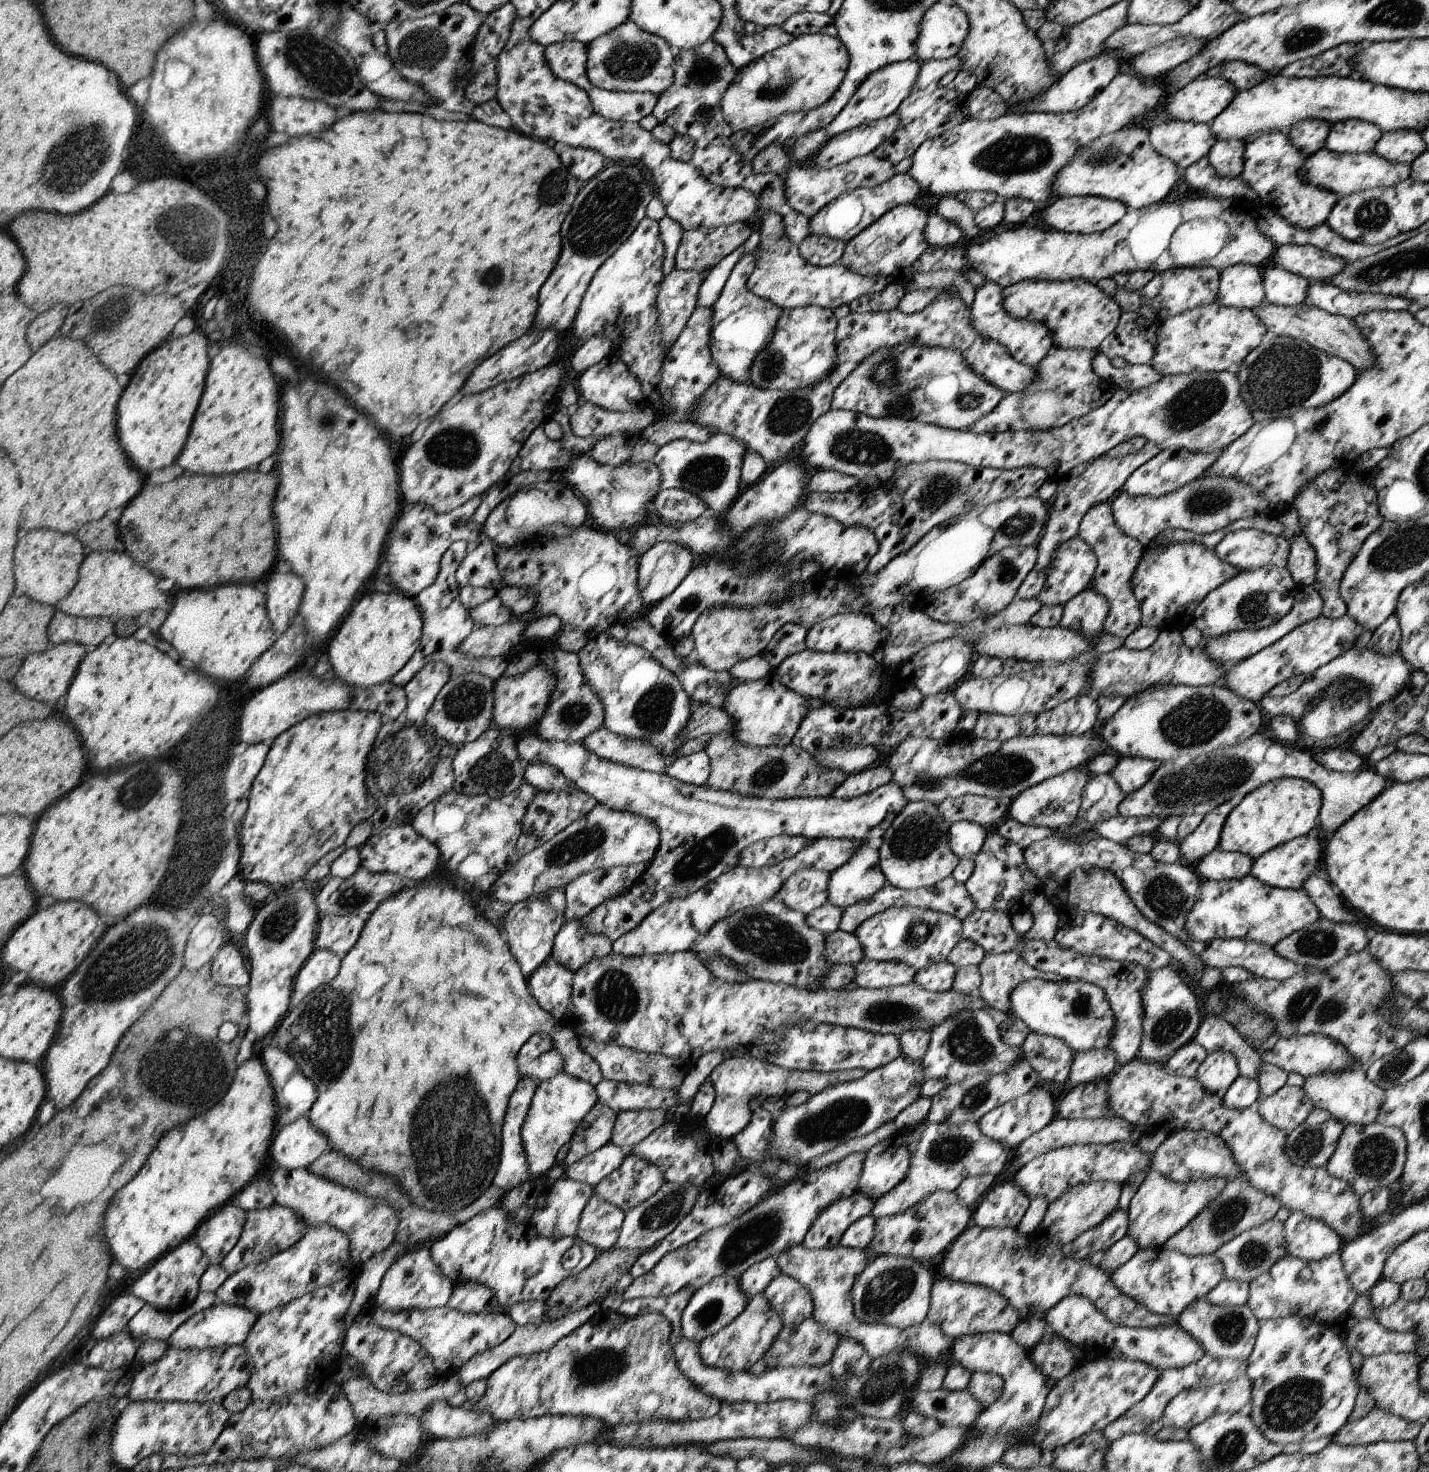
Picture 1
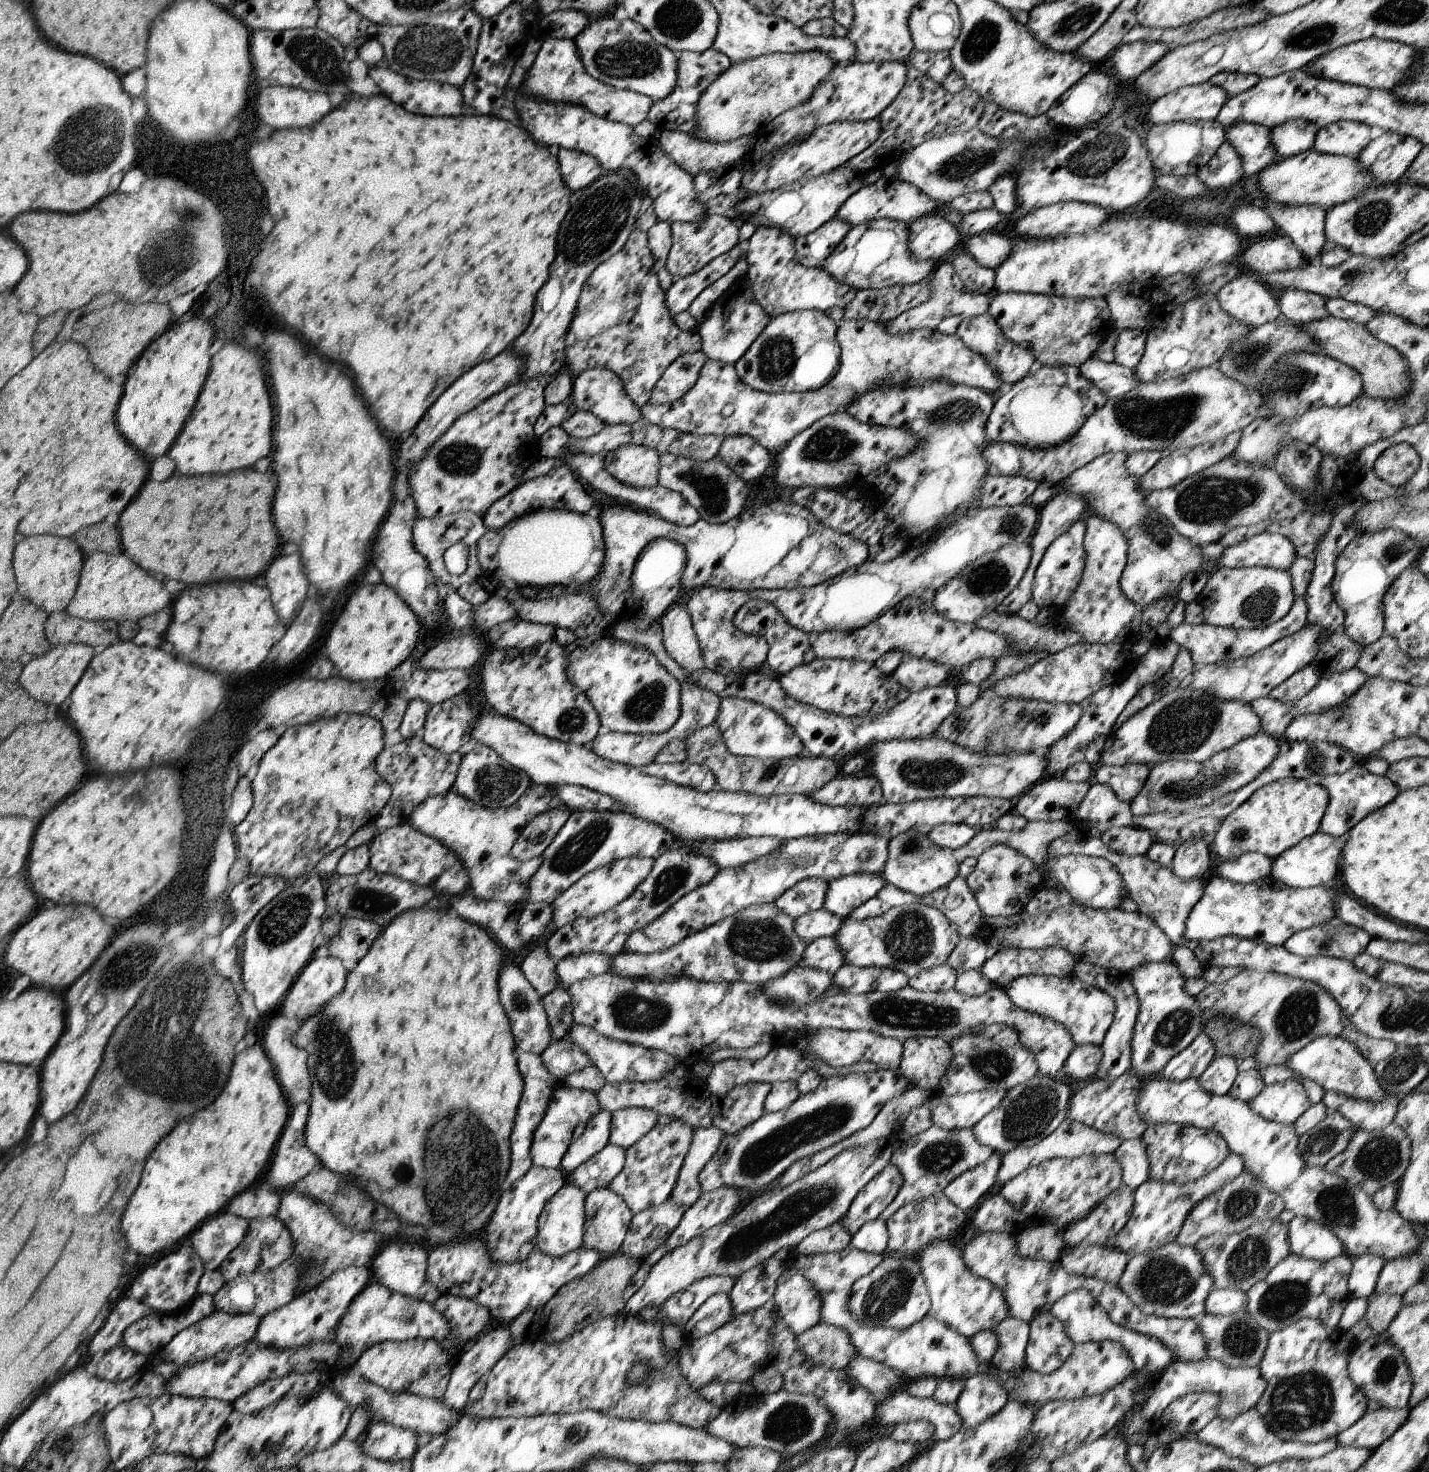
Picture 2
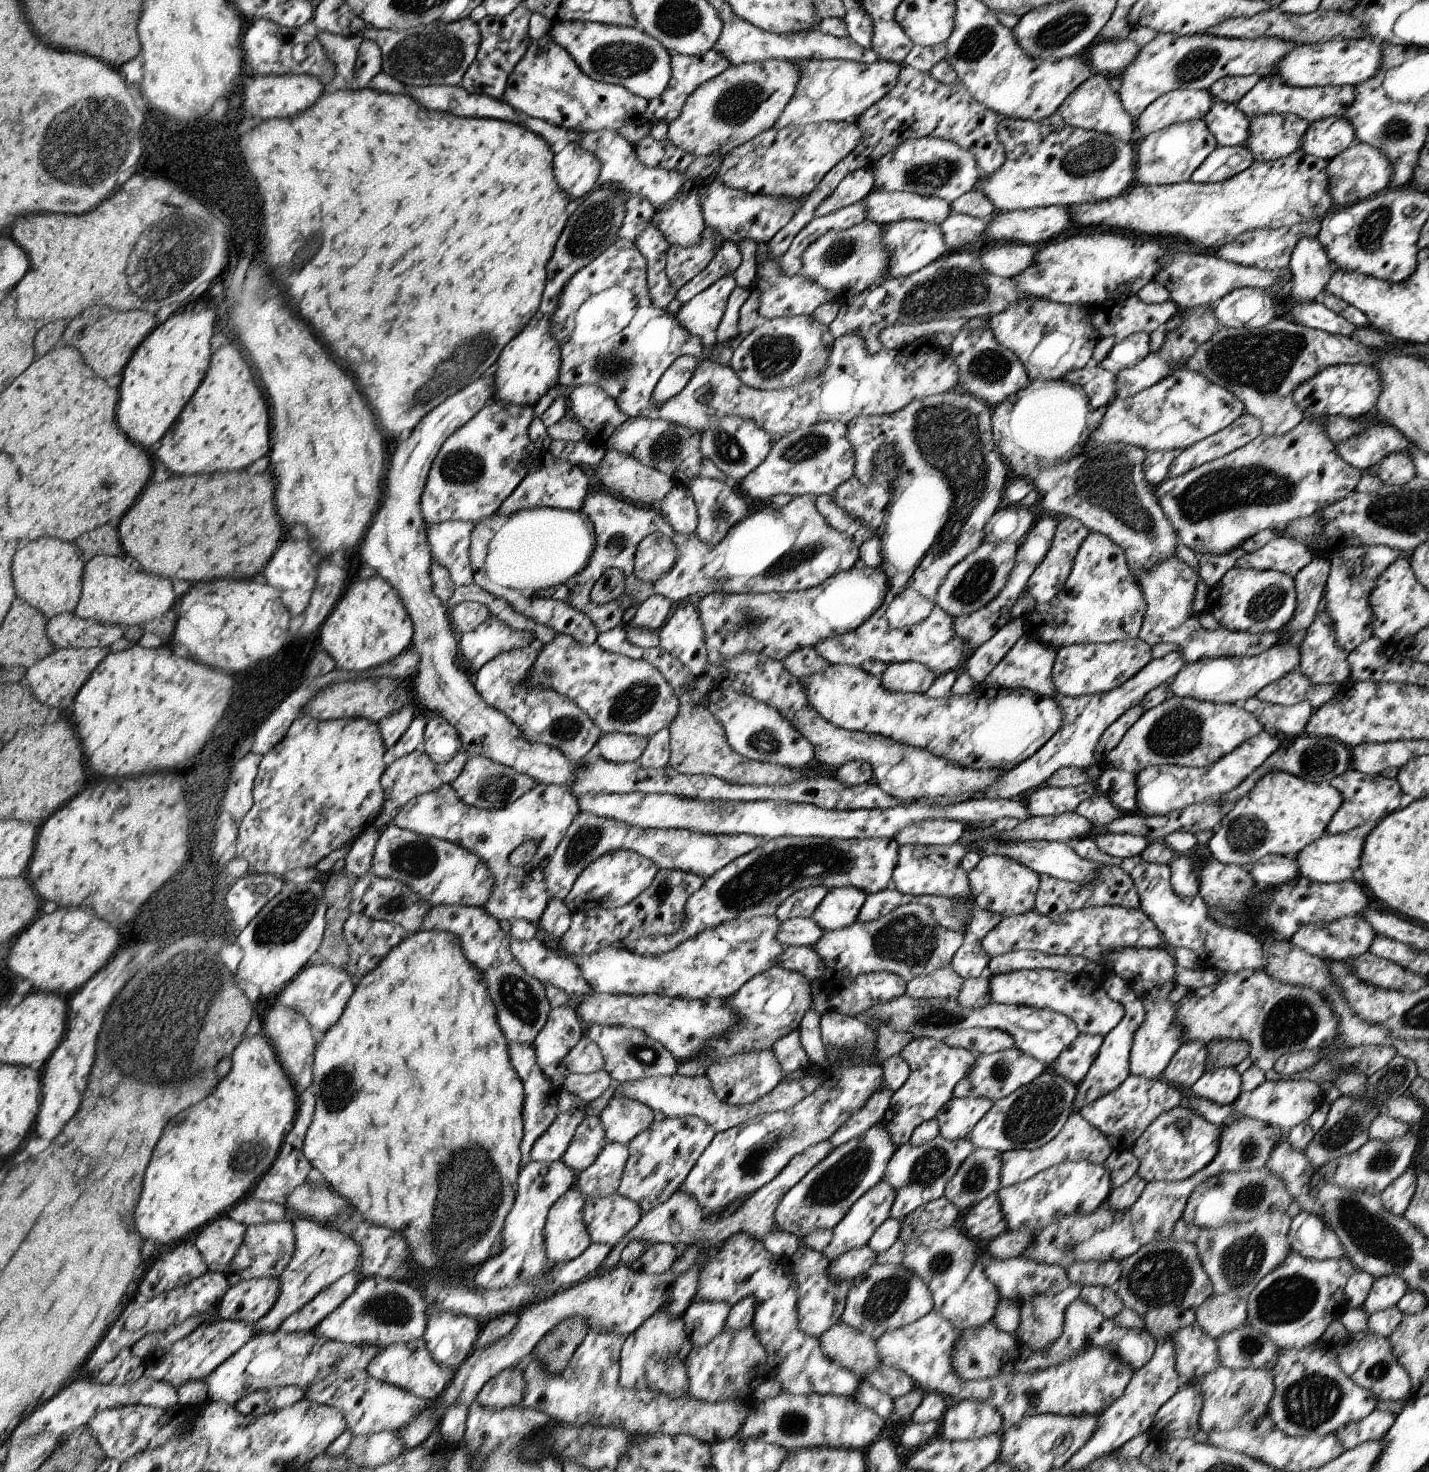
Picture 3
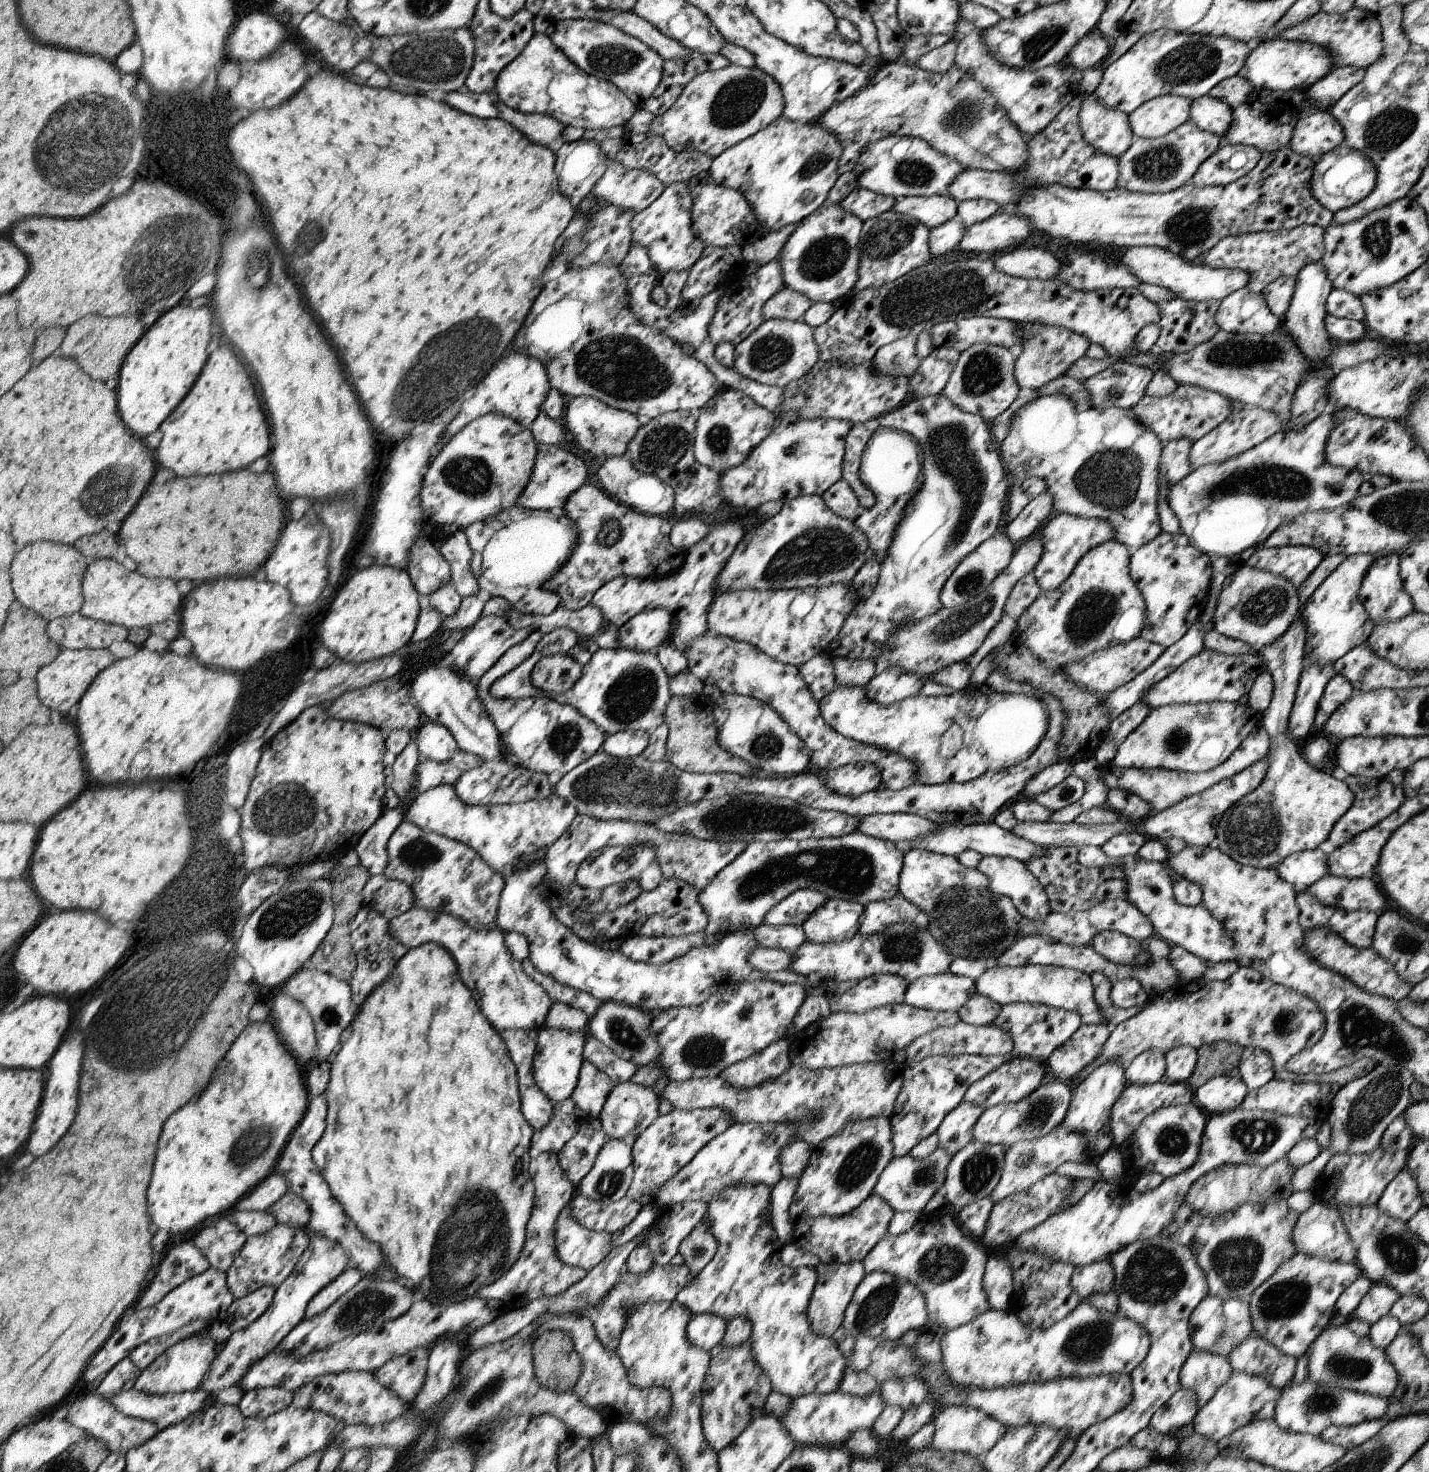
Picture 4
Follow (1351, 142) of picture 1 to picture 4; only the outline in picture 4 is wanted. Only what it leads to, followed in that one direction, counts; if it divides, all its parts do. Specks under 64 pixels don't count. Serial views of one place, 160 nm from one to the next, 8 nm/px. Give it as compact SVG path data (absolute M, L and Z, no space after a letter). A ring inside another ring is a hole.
M1329 110L1300 114L1289 148L1306 157L1320 158L1344 143L1344 128Z

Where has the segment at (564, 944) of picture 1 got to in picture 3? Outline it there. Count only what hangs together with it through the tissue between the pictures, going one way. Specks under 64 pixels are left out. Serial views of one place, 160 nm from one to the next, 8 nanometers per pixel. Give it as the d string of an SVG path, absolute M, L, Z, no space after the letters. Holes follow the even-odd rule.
M500 920L499 922L502 930L505 930L505 933L508 934L510 950L513 952L514 958L518 959L521 966L533 978L540 980L540 982L546 982L546 984L552 984L552 986L556 986L560 990L564 990L575 1009L584 1000L584 996L588 996L588 994L593 992L586 978L582 976L582 970L577 968L574 962L560 948L556 948L555 950L547 948L546 944L540 940L540 937L532 938L532 940L516 940L510 934L511 923L508 920Z

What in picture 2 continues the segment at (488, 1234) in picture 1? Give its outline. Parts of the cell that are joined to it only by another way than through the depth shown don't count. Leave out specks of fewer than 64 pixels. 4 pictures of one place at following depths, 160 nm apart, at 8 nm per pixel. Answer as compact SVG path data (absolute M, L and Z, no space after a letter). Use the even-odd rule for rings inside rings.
M484 1233L470 1236L462 1242L440 1244L428 1250L428 1270L426 1277L430 1284L436 1284L442 1295L474 1298L478 1304L490 1310L492 1324L508 1326L521 1317L527 1309L536 1309L545 1305L554 1294L574 1278L580 1278L594 1269L604 1258L598 1250L584 1246L562 1256L553 1256L532 1250L526 1260L520 1262L494 1262L490 1260L490 1246Z

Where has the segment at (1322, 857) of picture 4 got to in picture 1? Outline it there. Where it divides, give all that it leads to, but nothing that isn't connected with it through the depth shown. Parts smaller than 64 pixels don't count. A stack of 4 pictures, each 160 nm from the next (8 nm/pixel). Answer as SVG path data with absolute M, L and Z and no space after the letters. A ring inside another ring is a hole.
M1221 849L1212 850L1192 868L1196 874L1205 879L1233 880L1250 874L1253 859L1238 852L1225 852Z

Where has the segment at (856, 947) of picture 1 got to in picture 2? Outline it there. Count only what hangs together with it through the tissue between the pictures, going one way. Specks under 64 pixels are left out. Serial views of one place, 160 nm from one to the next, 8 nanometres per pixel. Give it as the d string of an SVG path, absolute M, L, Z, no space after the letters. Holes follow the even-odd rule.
M821 937L808 944L798 964L835 975L845 965L845 956L841 954L836 939Z

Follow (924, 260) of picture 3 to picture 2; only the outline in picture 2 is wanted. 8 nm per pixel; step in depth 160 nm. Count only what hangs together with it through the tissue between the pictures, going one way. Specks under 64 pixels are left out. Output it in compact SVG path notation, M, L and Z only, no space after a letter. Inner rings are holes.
M933 212L910 223L910 252L917 260L930 260L934 264L961 241L957 228L941 212Z

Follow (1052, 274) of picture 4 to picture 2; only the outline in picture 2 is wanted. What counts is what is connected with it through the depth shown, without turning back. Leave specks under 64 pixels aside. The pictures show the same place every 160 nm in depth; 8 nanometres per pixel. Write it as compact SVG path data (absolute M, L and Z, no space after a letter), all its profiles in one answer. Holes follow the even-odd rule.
M986 233L972 234L972 236L964 236L961 238L962 243L968 246L968 252L974 256L974 260L990 270L996 271L996 266L1008 258L1008 254L1012 252L1015 239L1010 239L998 234Z

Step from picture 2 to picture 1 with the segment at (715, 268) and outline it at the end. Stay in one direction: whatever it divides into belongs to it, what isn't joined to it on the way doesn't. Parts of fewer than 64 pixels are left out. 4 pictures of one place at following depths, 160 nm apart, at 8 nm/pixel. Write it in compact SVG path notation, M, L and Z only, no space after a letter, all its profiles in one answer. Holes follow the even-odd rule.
M675 269L664 277L660 288L658 288L658 324L662 330L662 350L670 350L678 336L682 333L684 326L688 323L690 316L697 308L697 295L705 276L710 272L706 270L685 271Z

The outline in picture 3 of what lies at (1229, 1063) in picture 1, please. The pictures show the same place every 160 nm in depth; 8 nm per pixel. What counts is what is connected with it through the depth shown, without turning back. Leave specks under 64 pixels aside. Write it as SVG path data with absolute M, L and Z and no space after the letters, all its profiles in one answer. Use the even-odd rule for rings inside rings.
M1236 1067L1214 1068L1208 1070L1188 1091L1216 1104L1233 1104L1241 1094L1241 1075Z

